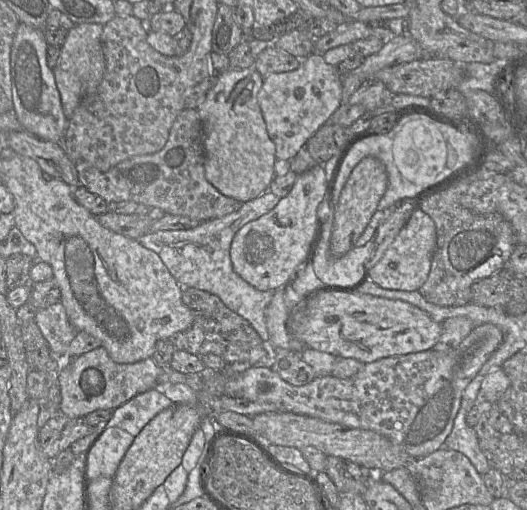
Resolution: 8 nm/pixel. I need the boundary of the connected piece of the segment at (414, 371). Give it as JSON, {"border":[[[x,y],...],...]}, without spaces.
{"border":[[[489,323],[481,324],[474,326],[456,348],[443,351],[429,349],[382,358],[364,364],[363,368],[351,377],[317,376],[303,386],[287,383],[268,367],[250,367],[229,378],[224,386],[224,395],[250,401],[270,402],[283,412],[318,418],[349,428],[372,430],[399,446],[411,458],[420,459],[442,448],[453,428],[465,388],[499,347],[503,338],[504,334],[497,326]]]}

